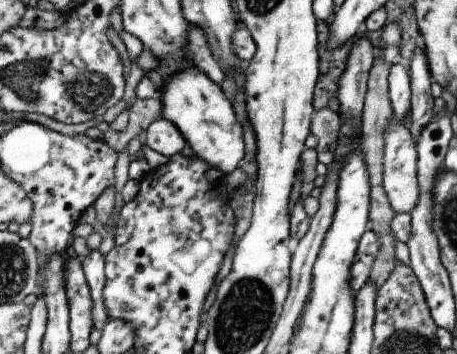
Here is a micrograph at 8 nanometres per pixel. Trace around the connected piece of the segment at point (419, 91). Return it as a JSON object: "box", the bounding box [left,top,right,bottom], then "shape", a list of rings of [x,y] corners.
{"box":[409,47,433,143],"shape":[[[416,47],[412,52],[409,66],[410,80],[410,105],[409,105],[409,128],[410,137],[415,143],[422,129],[433,120],[433,97],[429,93],[429,73],[425,66],[425,52]]]}

